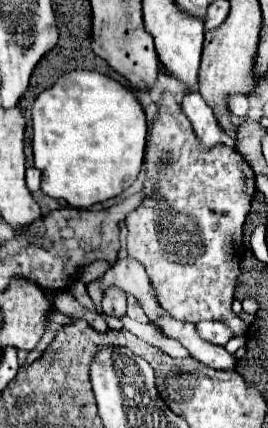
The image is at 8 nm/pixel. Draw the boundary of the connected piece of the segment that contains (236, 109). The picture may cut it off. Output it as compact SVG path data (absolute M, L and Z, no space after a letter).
M235 96L233 100L231 100L231 114L233 116L247 116L249 114L249 100L245 98L245 96Z

